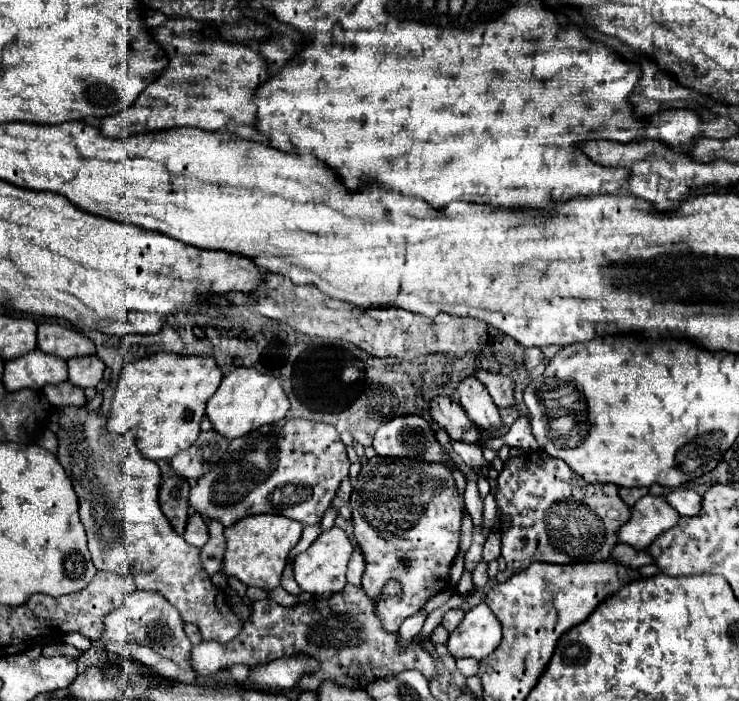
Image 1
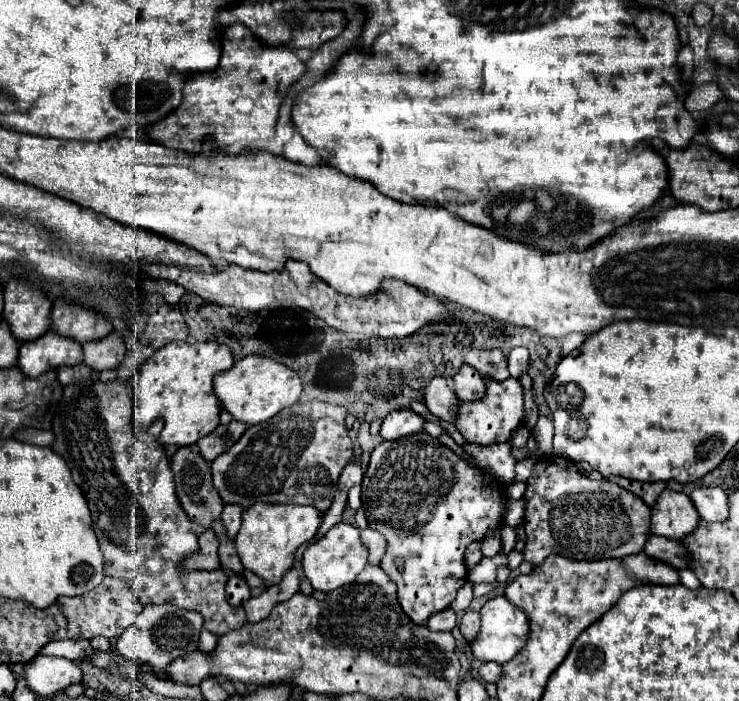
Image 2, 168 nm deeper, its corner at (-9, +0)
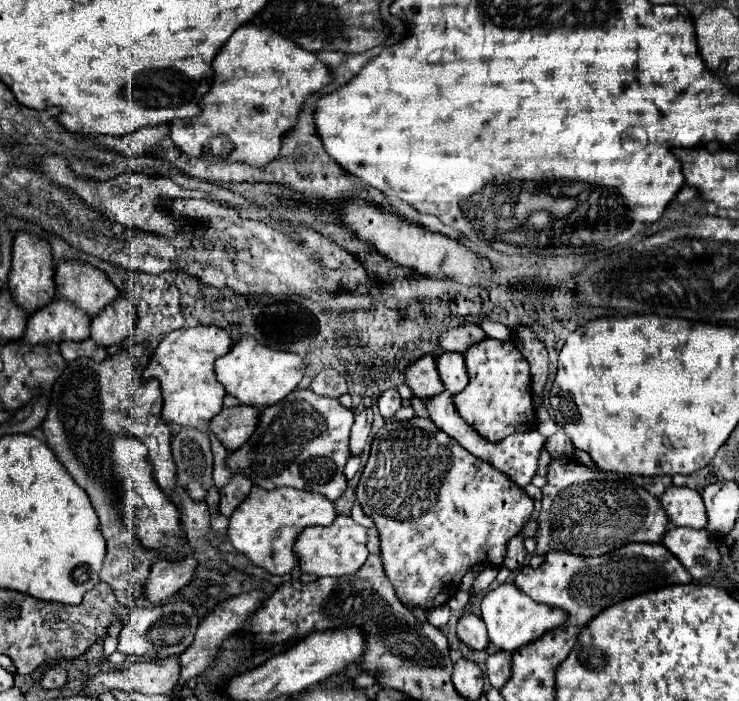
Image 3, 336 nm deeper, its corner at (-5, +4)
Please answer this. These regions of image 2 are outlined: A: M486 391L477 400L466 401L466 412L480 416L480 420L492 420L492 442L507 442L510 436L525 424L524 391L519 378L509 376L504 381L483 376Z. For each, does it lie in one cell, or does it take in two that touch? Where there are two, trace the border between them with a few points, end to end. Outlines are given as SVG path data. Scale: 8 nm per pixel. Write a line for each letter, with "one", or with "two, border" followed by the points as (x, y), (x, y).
A: one

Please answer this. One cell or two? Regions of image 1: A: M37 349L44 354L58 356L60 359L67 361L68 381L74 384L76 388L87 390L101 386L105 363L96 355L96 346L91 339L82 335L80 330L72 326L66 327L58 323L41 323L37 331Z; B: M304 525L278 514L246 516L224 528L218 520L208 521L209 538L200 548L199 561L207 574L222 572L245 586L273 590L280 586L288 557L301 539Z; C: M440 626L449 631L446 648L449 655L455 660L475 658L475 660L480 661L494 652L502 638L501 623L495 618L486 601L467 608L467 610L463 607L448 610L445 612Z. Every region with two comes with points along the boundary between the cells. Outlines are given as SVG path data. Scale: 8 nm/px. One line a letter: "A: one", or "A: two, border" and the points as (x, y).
A: two, border (95, 355), (75, 356), (67, 361)
B: two, border (225, 528), (223, 530), (225, 549), (221, 563), (222, 571)
C: two, border (466, 610), (458, 624), (449, 632)

